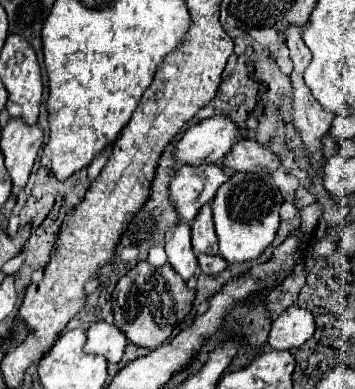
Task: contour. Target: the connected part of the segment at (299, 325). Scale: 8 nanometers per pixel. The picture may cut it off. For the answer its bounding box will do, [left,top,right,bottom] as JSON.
[269,306,315,350]

